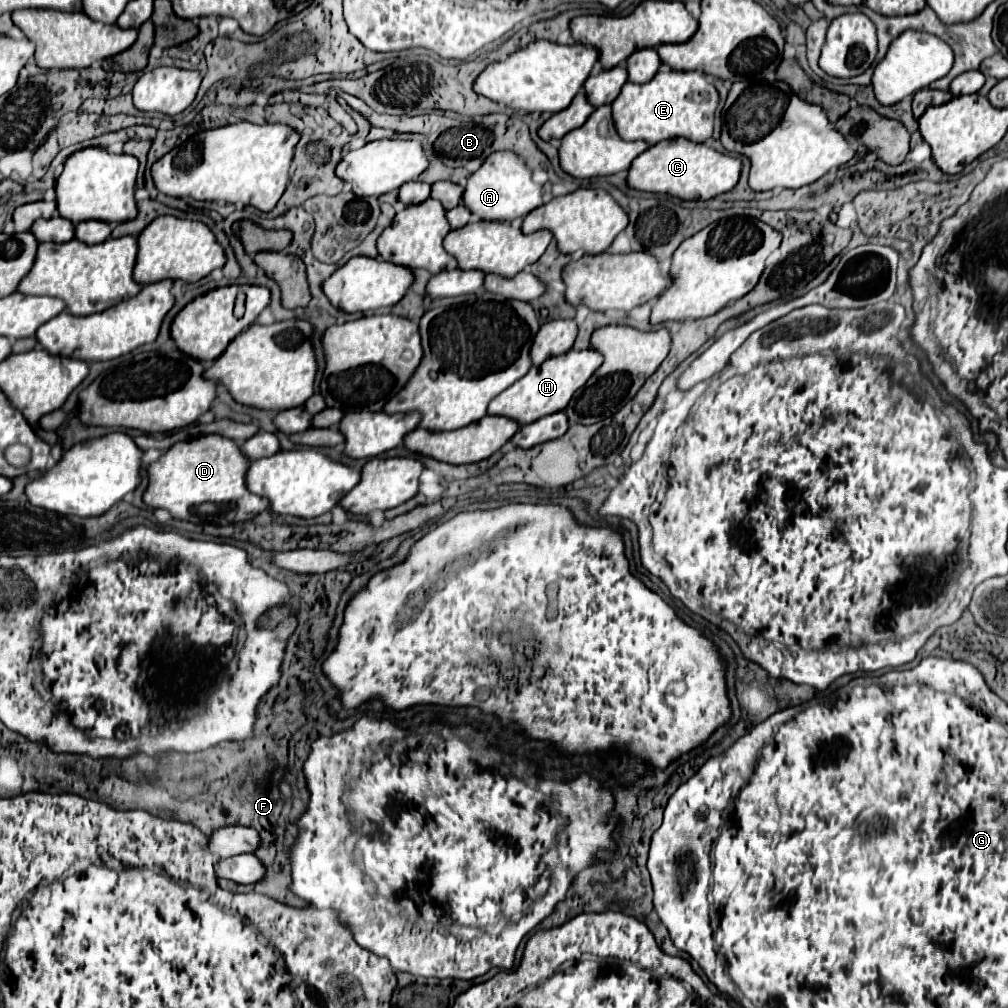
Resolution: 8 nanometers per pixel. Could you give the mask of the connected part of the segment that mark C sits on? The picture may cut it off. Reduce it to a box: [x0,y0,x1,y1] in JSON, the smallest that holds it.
[626,138,740,200]

